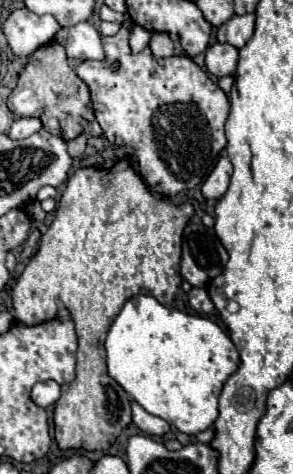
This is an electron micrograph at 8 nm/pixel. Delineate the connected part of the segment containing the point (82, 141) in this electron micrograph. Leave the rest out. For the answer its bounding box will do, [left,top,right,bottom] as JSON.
[68,134,86,158]

